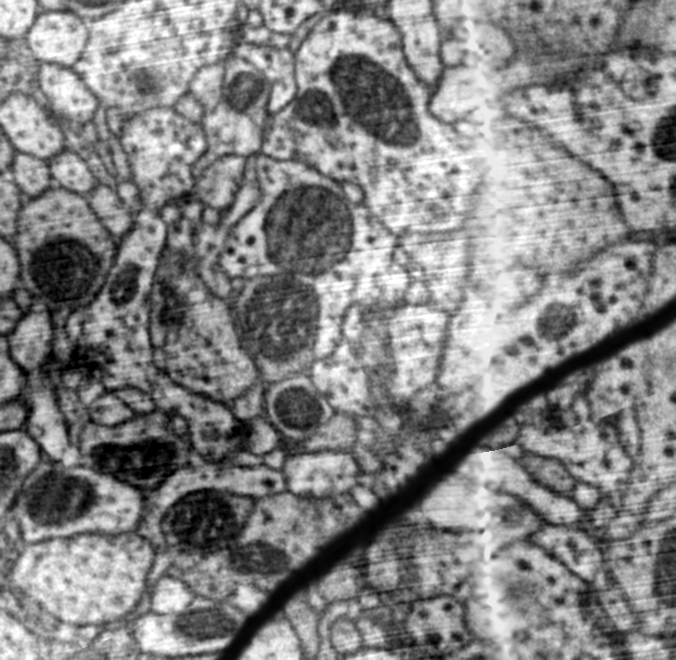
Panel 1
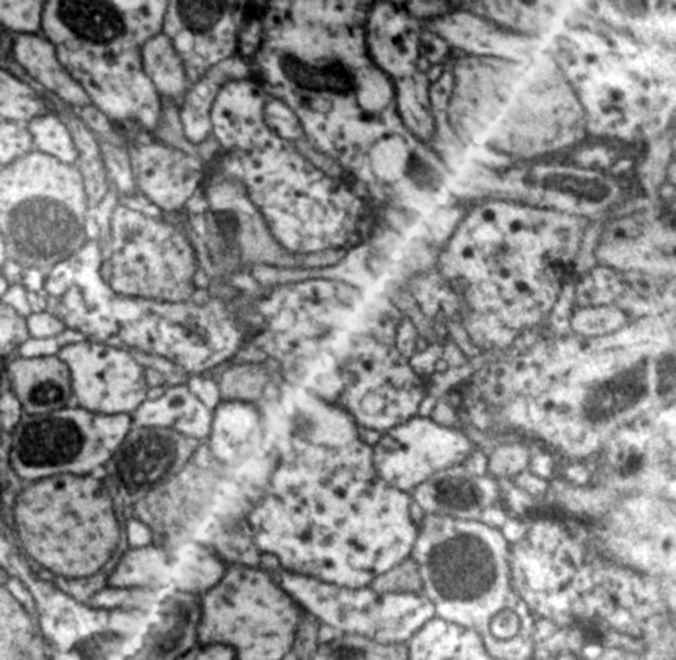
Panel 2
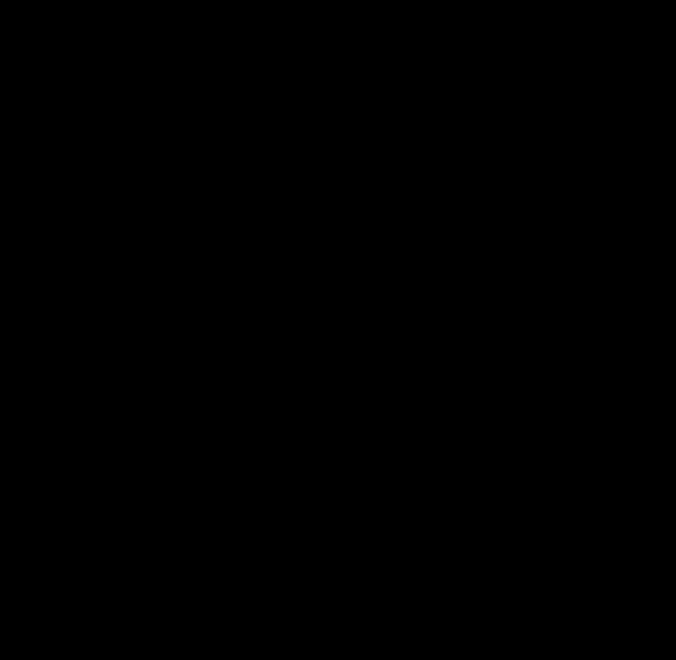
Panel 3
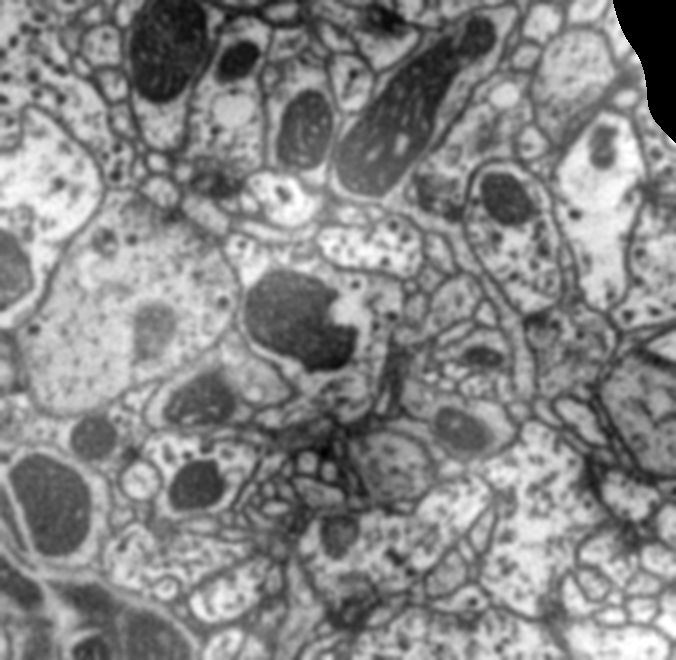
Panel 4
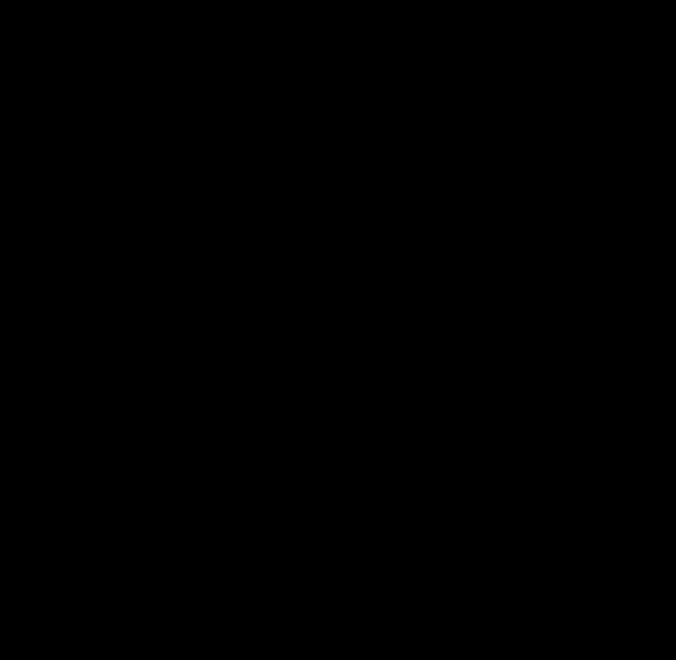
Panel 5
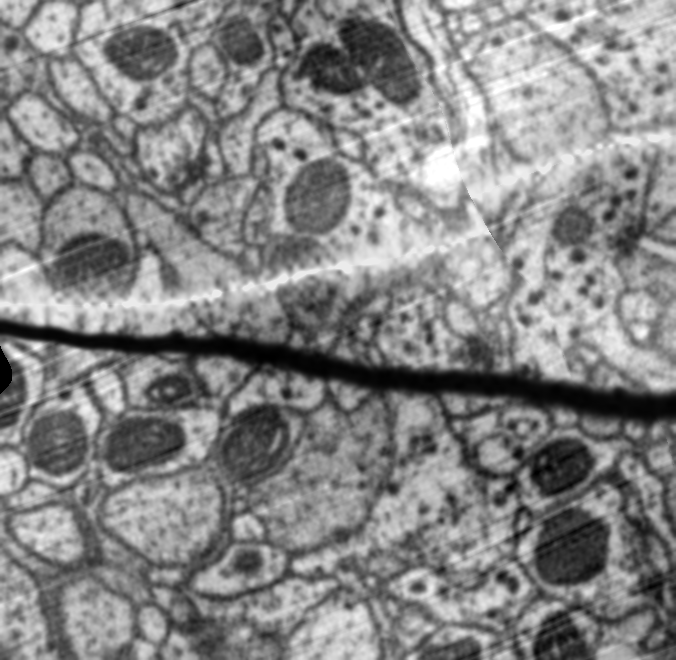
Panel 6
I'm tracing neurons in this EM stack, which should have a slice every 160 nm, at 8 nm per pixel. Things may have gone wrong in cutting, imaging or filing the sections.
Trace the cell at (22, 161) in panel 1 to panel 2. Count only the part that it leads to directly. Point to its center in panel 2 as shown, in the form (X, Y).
(9, 141)

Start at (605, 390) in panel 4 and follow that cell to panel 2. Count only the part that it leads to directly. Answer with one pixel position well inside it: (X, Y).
(66, 523)

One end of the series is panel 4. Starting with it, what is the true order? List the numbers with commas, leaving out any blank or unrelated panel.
4, 1, 6, 2

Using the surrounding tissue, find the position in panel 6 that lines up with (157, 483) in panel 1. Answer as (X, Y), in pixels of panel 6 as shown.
(213, 407)

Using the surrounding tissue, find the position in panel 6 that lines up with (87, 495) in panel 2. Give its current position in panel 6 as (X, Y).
(200, 493)

